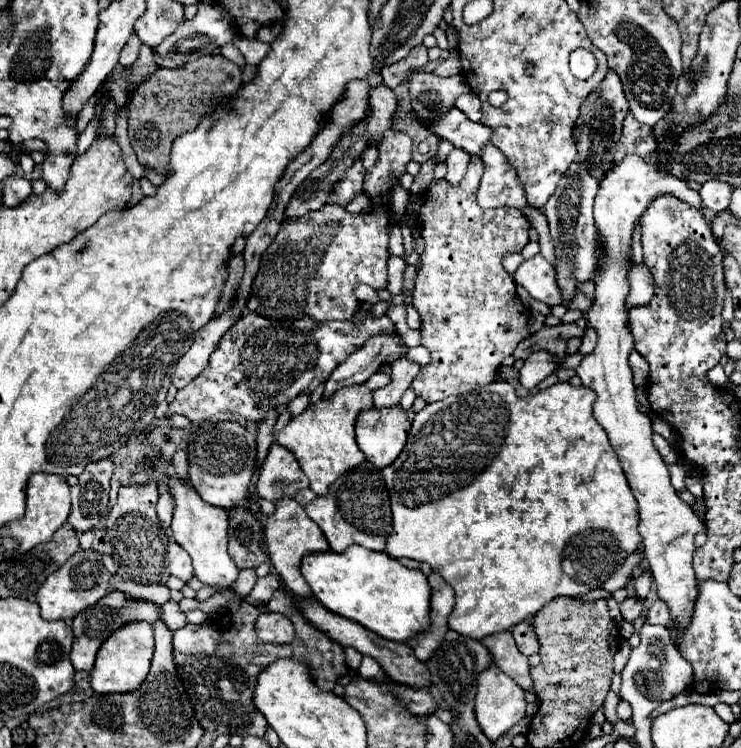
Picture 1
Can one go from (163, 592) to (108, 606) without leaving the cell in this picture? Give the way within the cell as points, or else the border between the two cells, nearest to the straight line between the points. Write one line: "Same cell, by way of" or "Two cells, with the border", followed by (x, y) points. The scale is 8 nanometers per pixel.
Two cells, with the border (112, 590), (120, 591), (127, 599), (154, 603), (160, 608)

